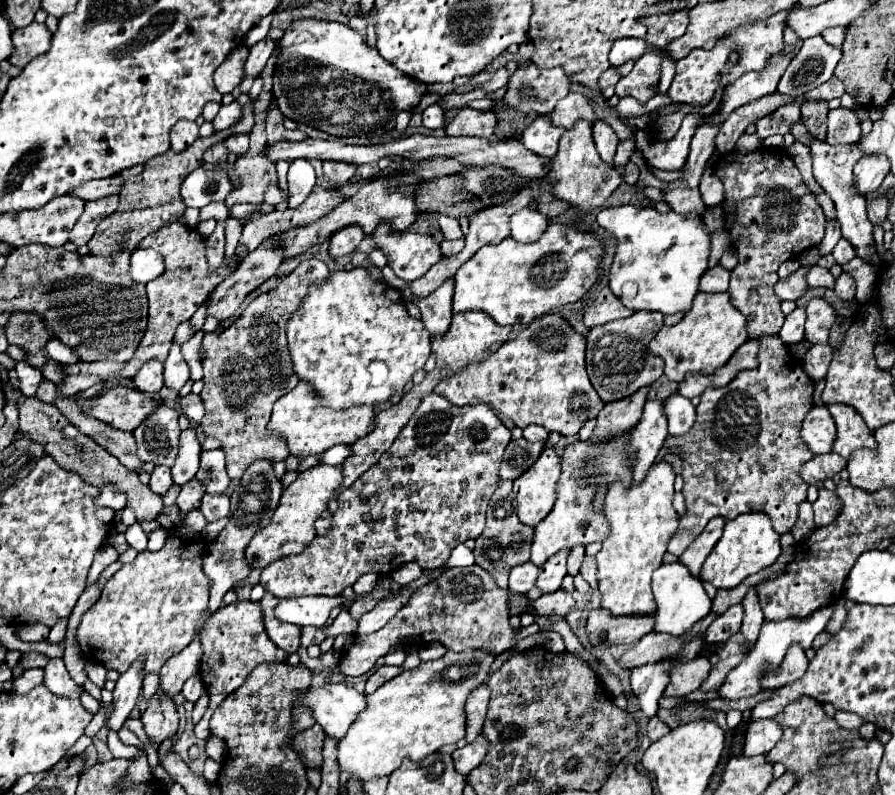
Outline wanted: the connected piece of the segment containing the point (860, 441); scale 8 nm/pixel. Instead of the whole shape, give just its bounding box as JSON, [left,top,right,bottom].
[829,405,877,457]

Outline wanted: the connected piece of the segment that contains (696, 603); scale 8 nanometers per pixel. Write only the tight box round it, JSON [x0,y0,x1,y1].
[653,563,711,637]

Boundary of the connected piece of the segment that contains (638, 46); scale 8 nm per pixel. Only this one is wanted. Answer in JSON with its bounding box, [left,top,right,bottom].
[609,37,653,67]

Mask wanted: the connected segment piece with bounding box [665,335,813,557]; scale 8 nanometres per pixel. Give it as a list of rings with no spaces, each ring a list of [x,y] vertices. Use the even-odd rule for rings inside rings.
[[[761,335],[759,341],[759,365],[755,369],[741,371],[729,385],[719,389],[707,389],[697,405],[695,425],[679,437],[667,437],[665,447],[679,449],[683,461],[683,497],[687,513],[679,517],[679,527],[669,541],[669,553],[679,557],[689,543],[705,529],[713,517],[735,519],[741,513],[761,511],[773,521],[773,529],[783,535],[791,531],[797,521],[799,505],[807,499],[809,485],[801,479],[801,467],[813,457],[811,449],[803,443],[799,431],[805,415],[813,407],[813,381],[803,371],[801,363],[791,355],[789,347],[779,341],[777,335]]]

